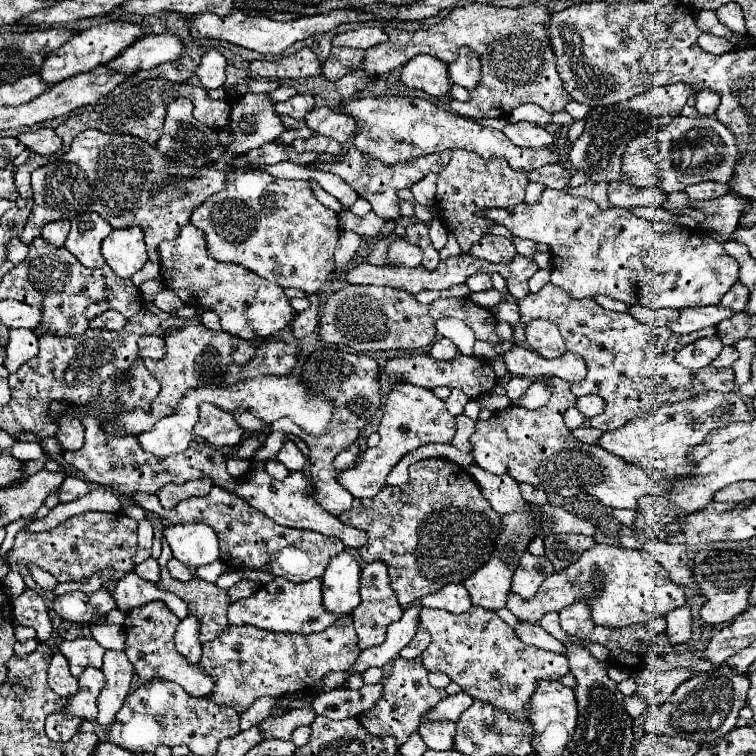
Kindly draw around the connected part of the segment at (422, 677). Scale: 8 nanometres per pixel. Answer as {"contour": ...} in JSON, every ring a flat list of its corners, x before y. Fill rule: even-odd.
{"contour":[[395,658,393,668,387,672,383,688,385,688,383,698,369,712,361,714,359,722,365,726,365,730,369,730,371,736,393,736,399,746,409,738,411,732,417,732,421,714,447,696,445,690,437,690,429,686,427,670,423,668,421,658,413,658,413,660]]}

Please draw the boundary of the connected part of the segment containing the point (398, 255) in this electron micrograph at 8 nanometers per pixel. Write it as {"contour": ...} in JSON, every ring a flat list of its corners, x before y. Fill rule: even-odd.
{"contour":[[393,236,389,244,389,260,393,262,393,266,419,266,421,256,421,248,411,246,401,236]]}

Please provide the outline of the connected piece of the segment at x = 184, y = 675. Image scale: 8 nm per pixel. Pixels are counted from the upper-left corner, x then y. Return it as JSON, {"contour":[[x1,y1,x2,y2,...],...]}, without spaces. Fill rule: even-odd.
{"contour":[[149,602,137,610,129,610,125,620,125,632,127,632,127,658,135,666,141,682,149,682,153,678,165,678,173,680,179,686,185,688,191,696,209,696,213,692,213,678,205,676,201,666,189,666,181,654,177,654,173,646,173,634,177,630,177,622,181,622,165,602]]}

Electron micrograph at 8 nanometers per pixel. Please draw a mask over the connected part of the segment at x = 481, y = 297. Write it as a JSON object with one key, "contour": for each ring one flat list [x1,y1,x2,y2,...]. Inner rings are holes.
{"contour":[[491,289,489,291,472,292,469,298,479,306,485,306,489,310,495,310,495,306,501,304,501,300,505,300,507,294,502,294,495,289]]}

